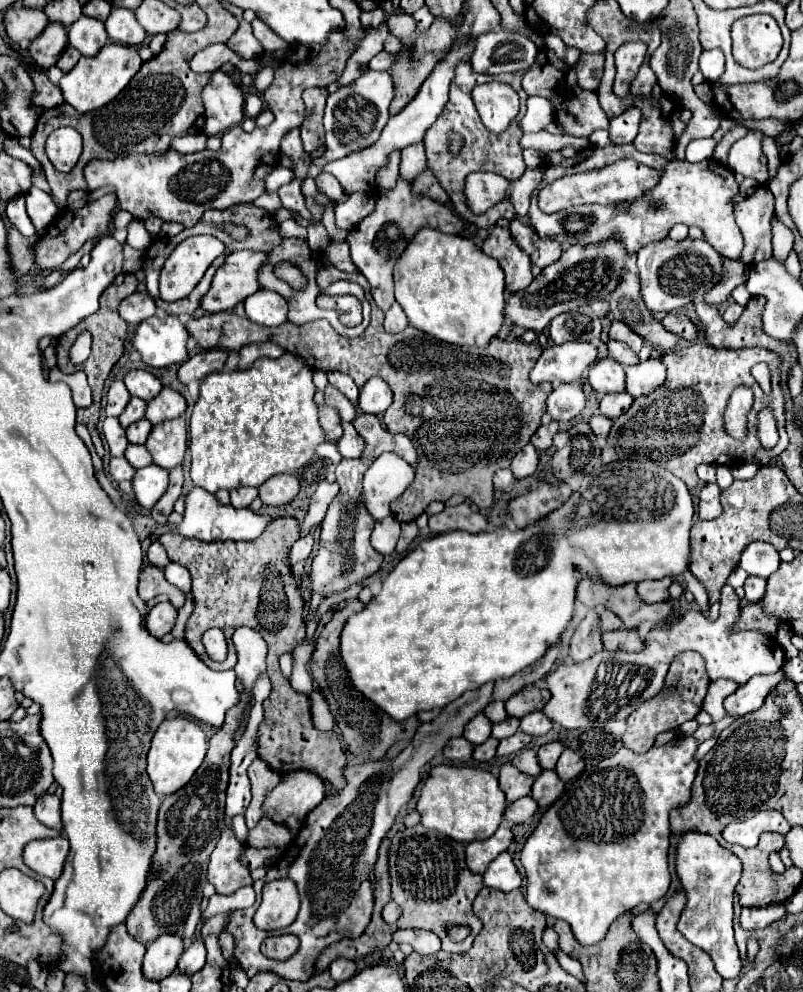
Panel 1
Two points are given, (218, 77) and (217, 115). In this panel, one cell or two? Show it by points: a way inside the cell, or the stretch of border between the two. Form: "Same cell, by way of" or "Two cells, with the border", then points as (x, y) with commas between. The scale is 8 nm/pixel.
Same cell, by way of (217, 95)

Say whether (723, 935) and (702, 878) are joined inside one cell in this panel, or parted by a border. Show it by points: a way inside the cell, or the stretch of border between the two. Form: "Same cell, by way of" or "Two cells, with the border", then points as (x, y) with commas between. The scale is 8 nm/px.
Same cell, by way of (712, 906)

